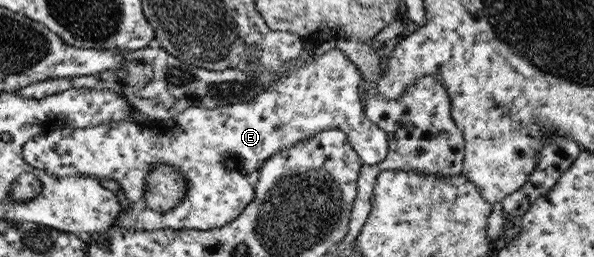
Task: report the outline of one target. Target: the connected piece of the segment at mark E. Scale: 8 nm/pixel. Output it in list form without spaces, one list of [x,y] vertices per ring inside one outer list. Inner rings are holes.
[[[330,49],[322,56],[292,66],[286,76],[278,78],[274,84],[247,103],[226,105],[218,109],[200,107],[188,108],[170,120],[150,120],[144,123],[122,121],[122,123],[102,123],[86,129],[57,128],[48,135],[36,135],[28,140],[22,149],[24,161],[32,167],[44,170],[48,174],[58,177],[70,177],[74,174],[86,176],[107,177],[120,183],[121,189],[128,197],[130,212],[120,212],[116,218],[115,227],[125,231],[130,229],[198,229],[202,231],[214,230],[232,223],[246,205],[250,205],[256,197],[256,183],[260,167],[266,163],[268,157],[280,153],[282,149],[290,149],[304,139],[328,131],[340,129],[346,133],[348,143],[358,153],[363,165],[376,165],[388,153],[388,138],[384,129],[371,123],[364,114],[360,101],[360,87],[362,74],[358,66],[340,49]],[[156,164],[170,164],[176,166],[188,182],[188,193],[180,201],[178,207],[166,213],[158,213],[146,207],[144,188],[146,188],[146,174]]]

